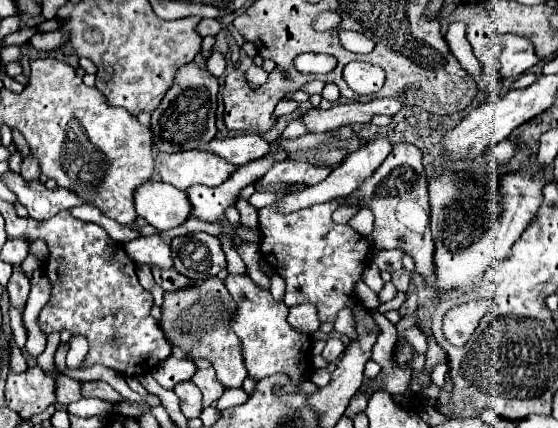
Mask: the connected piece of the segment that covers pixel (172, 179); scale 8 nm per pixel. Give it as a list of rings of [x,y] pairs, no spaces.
[[[185,150],[179,154],[165,154],[155,158],[157,172],[163,182],[173,184],[179,190],[185,190],[195,184],[219,186],[231,176],[237,166],[217,156],[211,150]]]

